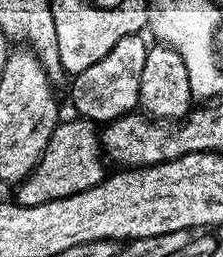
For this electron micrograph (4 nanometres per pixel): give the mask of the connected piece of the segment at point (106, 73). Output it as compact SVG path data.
M130 34L125 36L125 40L117 40L117 44L109 48L109 53L97 60L97 64L70 79L71 106L78 117L106 124L123 114L132 113L139 106L141 72L145 68L145 56L149 49L148 43L143 43L141 39L139 34Z

